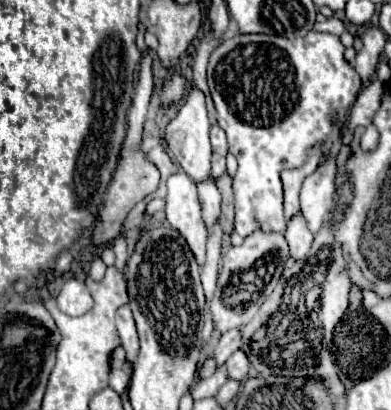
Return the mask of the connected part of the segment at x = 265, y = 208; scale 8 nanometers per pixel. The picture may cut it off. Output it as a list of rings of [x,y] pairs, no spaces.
[[[310,31],[306,37],[298,37],[298,39],[286,39],[280,35],[234,35],[230,39],[224,39],[210,55],[208,61],[208,87],[218,111],[218,125],[226,131],[228,135],[228,145],[230,145],[230,153],[236,155],[238,159],[238,171],[234,175],[234,197],[236,197],[236,221],[234,221],[234,229],[238,235],[248,235],[254,229],[264,229],[264,231],[284,231],[286,229],[286,219],[284,219],[284,211],[282,211],[282,185],[280,185],[280,171],[282,169],[290,169],[290,167],[300,167],[304,163],[306,157],[306,149],[312,147],[318,141],[326,143],[326,155],[328,149],[334,145],[334,141],[338,141],[340,137],[340,125],[334,125],[328,115],[330,111],[338,111],[340,115],[340,123],[346,121],[346,113],[350,109],[350,105],[356,101],[356,95],[362,89],[362,79],[360,75],[350,67],[350,63],[344,59],[344,45],[340,43],[340,37],[330,35],[330,33],[318,33],[318,31]]]

